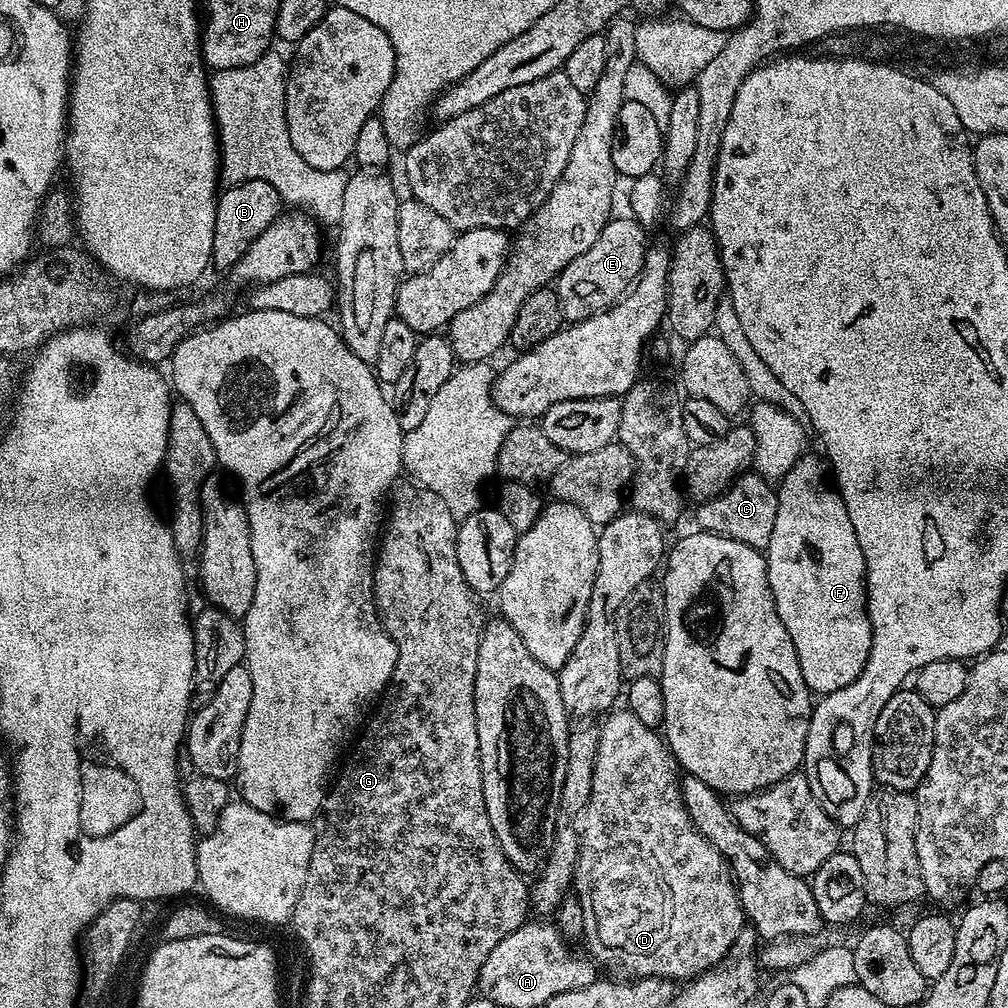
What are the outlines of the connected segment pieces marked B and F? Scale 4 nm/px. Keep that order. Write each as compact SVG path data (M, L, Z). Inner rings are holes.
M247 180L241 184L225 187L219 193L214 214L214 246L212 247L211 267L230 270L246 254L250 242L270 226L277 216L281 215L282 201L278 190L270 182ZM225 191L225 192L224 192Z
M805 454L779 481L776 493L778 515L774 517L774 530L770 533L770 546L766 549L770 590L774 594L778 618L782 618L782 626L786 626L790 642L794 642L806 686L820 696L842 690L842 686L850 686L850 682L862 674L872 641L862 546L858 546L858 534L854 534L854 525L850 523L850 514L846 514L840 493L831 483L824 484L824 472L826 476L823 455Z

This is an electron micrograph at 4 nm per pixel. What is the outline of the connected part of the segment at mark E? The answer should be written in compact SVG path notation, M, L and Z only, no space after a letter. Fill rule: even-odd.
M617 215L608 221L608 224L602 230L602 234L598 234L598 242L594 242L594 246L590 246L590 250L586 250L586 254L578 254L578 258L574 258L574 262L567 264L560 275L556 277L554 291L556 297L560 300L565 321L585 320L594 314L605 312L613 304L617 304L623 298L624 293L640 277L640 272L644 268L644 259L650 247L648 236L644 233L647 232L645 225L631 215L619 216Z

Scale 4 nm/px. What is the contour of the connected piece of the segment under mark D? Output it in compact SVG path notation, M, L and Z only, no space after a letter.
M627 710L607 713L605 724L599 725L600 741L598 754L594 762L594 786L590 790L590 802L582 813L582 827L580 828L580 853L576 859L576 869L572 875L574 895L582 906L584 915L583 939L588 939L587 951L597 965L605 964L608 968L620 968L621 977L647 978L657 976L659 980L673 982L688 982L693 978L715 967L728 954L731 944L735 940L736 932L746 926L744 907L740 905L740 891L736 889L736 882L732 869L719 850L716 849L694 826L690 814L684 808L684 799L680 793L681 769L676 763L674 754L668 749L667 743L659 731L646 722L634 718L634 714Z

